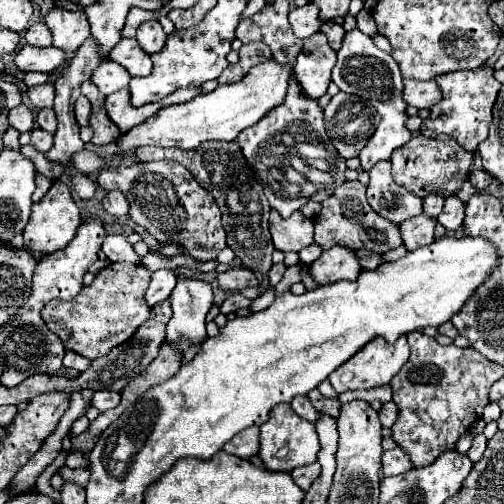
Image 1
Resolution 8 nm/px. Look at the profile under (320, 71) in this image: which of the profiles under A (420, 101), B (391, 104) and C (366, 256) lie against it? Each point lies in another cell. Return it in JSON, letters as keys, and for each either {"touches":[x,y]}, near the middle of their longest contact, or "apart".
{"A":"apart","B":{"touches":[333,66]},"C":"apart"}

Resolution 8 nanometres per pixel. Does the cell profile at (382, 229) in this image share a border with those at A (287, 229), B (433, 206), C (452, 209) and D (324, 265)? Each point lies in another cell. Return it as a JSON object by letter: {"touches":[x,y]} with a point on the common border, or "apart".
{"A":{"touches":[313,230]},"B":"apart","C":"apart","D":{"touches":[341,244]}}

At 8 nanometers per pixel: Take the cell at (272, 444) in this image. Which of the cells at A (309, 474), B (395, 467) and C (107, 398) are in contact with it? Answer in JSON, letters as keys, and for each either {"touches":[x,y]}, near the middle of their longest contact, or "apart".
{"A":{"touches":[303,464]},"B":"apart","C":"apart"}

